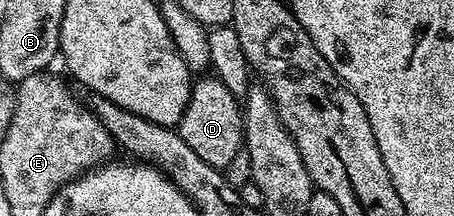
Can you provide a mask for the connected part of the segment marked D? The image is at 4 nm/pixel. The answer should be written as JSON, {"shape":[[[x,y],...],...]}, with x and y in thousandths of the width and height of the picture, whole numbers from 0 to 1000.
{"shape":[[[447,352],[423,384],[416,481],[390,588],[416,685],[452,759],[480,787],[500,773],[535,676],[535,532],[524,449],[471,352]]]}

